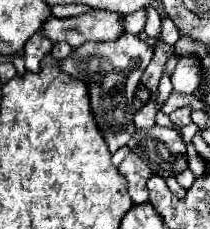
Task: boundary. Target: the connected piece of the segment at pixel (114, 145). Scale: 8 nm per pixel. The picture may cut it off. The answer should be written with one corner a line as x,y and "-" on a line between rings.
121,34
113,42
85,42
83,46
75,48
67,58
59,62
61,72
87,84
89,100
91,100
91,114
111,154
115,154
121,146
125,146
135,132
133,94
151,58
153,58
153,50
149,44
139,40
135,34

